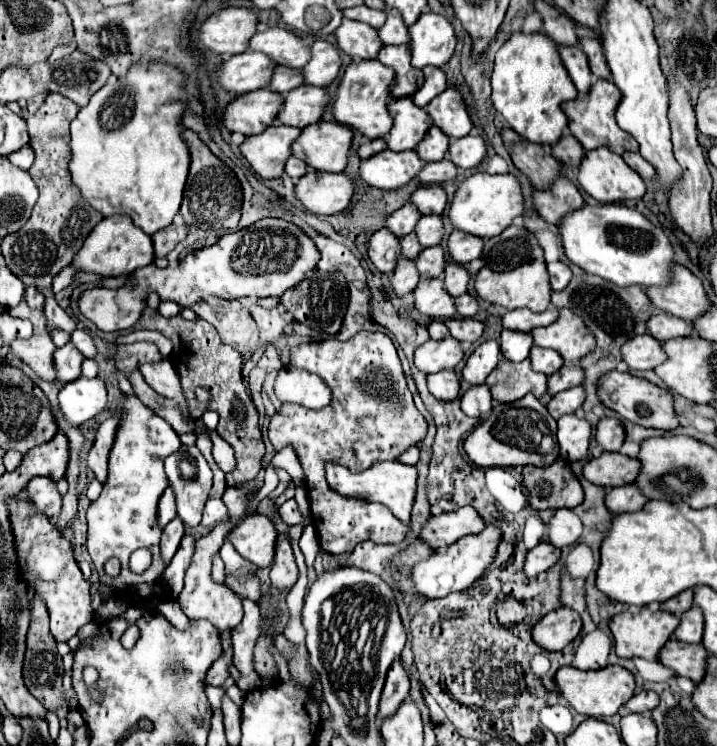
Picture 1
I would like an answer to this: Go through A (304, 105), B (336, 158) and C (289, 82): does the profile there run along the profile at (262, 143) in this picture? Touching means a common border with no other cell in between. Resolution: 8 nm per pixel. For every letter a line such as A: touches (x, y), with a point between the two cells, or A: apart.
A: touches (288, 125)
B: touches (294, 141)
C: apart

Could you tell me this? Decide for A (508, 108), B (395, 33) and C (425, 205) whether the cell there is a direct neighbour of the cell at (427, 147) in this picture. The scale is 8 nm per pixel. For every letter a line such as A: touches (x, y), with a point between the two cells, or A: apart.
A: apart
B: apart
C: apart

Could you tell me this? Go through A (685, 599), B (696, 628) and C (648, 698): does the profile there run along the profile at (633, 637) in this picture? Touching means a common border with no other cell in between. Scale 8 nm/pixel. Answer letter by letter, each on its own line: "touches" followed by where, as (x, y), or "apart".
A: touches (669, 611)
B: touches (676, 626)
C: apart

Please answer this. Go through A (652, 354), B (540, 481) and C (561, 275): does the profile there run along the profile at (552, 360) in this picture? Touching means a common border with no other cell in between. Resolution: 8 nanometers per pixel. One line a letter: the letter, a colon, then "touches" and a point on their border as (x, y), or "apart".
A: apart
B: apart
C: apart

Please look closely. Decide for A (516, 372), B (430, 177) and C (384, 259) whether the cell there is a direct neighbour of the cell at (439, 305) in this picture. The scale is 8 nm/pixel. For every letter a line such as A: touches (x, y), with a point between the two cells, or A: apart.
A: apart
B: apart
C: apart

